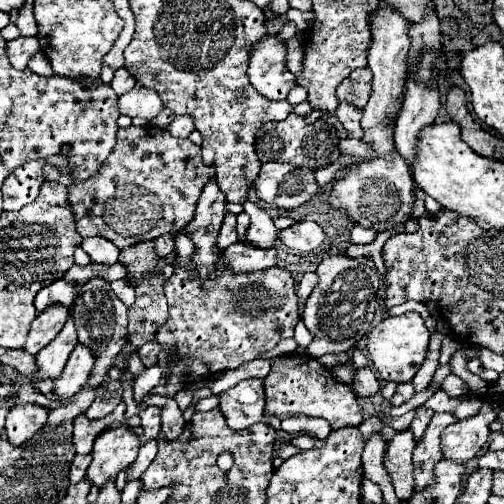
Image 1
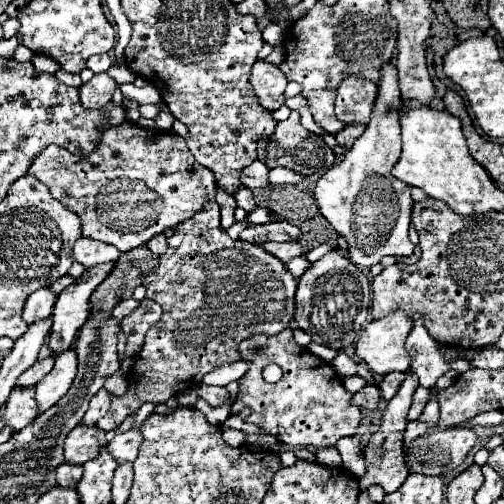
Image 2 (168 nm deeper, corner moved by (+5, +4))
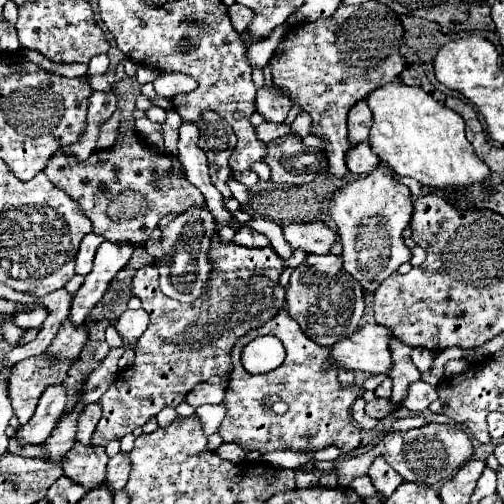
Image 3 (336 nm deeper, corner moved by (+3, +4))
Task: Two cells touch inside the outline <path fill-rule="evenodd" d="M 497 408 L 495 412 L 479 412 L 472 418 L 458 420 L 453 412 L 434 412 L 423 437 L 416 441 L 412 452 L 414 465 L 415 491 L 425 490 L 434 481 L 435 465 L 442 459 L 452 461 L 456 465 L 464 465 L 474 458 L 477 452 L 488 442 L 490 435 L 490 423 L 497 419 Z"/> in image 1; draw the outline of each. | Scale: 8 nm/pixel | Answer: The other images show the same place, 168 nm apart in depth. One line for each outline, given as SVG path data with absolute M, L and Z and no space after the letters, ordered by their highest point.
M497 408L495 412L479 412L444 428L440 435L442 459L464 465L474 458L488 442L490 423L497 419L497 414Z
M434 412L423 437L416 441L412 452L415 491L425 490L434 481L433 469L442 460L440 435L444 428L457 421L453 412Z

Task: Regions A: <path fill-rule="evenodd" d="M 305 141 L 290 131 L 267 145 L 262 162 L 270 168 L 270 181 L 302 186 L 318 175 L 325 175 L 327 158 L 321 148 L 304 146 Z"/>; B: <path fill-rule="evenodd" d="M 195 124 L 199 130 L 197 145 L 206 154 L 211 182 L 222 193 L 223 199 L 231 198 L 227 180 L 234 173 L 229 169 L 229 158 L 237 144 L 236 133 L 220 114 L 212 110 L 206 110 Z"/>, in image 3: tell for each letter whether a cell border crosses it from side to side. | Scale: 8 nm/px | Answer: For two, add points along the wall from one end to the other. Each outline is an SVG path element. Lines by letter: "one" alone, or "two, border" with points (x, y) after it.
A: one
B: one

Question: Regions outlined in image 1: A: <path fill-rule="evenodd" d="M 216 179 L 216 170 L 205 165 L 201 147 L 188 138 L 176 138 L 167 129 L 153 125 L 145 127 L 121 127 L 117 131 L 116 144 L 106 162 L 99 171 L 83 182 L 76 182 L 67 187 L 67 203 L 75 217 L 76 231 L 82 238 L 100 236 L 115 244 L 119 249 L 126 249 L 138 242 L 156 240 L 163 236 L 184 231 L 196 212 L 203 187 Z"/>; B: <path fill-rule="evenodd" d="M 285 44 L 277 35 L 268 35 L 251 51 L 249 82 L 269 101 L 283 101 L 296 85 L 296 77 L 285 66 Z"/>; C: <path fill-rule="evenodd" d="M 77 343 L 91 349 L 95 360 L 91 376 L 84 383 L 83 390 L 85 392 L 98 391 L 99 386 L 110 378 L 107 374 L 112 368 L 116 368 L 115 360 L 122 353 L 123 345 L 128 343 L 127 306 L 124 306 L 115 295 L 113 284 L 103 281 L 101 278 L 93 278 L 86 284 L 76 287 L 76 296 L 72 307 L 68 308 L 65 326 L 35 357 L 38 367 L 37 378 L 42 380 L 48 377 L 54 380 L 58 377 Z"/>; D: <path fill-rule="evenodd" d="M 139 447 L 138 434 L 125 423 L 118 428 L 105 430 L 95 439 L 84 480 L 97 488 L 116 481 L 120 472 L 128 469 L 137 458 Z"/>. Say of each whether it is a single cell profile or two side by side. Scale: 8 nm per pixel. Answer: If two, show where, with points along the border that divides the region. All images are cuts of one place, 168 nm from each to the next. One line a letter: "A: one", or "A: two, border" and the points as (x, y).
A: one
B: one
C: two, border (72, 307), (71, 312), (78, 342)
D: one

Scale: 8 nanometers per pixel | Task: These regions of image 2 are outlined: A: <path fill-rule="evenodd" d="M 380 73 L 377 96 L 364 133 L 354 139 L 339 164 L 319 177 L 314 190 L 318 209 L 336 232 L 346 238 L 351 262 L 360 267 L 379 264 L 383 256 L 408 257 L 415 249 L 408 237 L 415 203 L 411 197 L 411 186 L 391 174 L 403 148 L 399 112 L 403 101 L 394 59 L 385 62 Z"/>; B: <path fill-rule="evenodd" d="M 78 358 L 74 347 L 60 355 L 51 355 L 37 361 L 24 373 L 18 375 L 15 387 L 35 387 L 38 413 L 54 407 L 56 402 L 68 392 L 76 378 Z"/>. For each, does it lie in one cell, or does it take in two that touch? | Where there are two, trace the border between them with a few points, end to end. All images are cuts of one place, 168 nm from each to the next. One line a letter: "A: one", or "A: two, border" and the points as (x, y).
A: one
B: two, border (56, 356), (49, 372), (35, 386)

